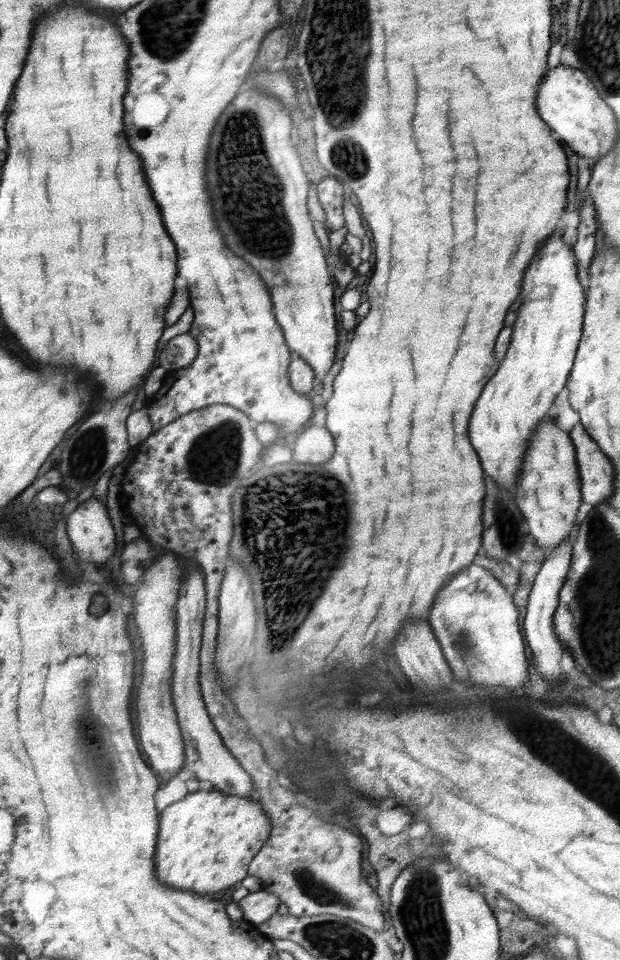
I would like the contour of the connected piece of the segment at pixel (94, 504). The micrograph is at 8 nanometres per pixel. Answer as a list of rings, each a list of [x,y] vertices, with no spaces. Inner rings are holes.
[[[96,497],[86,499],[67,515],[66,531],[78,559],[92,562],[96,568],[118,548],[106,504]]]

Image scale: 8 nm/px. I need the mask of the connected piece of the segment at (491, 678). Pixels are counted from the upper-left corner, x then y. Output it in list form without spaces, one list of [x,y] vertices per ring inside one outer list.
[[[472,564],[440,587],[427,621],[456,680],[476,686],[506,686],[518,693],[529,676],[520,616],[510,589],[488,568]]]

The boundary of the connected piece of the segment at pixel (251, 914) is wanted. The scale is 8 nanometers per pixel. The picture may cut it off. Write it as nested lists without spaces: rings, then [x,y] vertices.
[[[267,888],[251,892],[238,902],[244,913],[243,919],[254,925],[260,925],[277,913],[280,905],[278,896]]]

